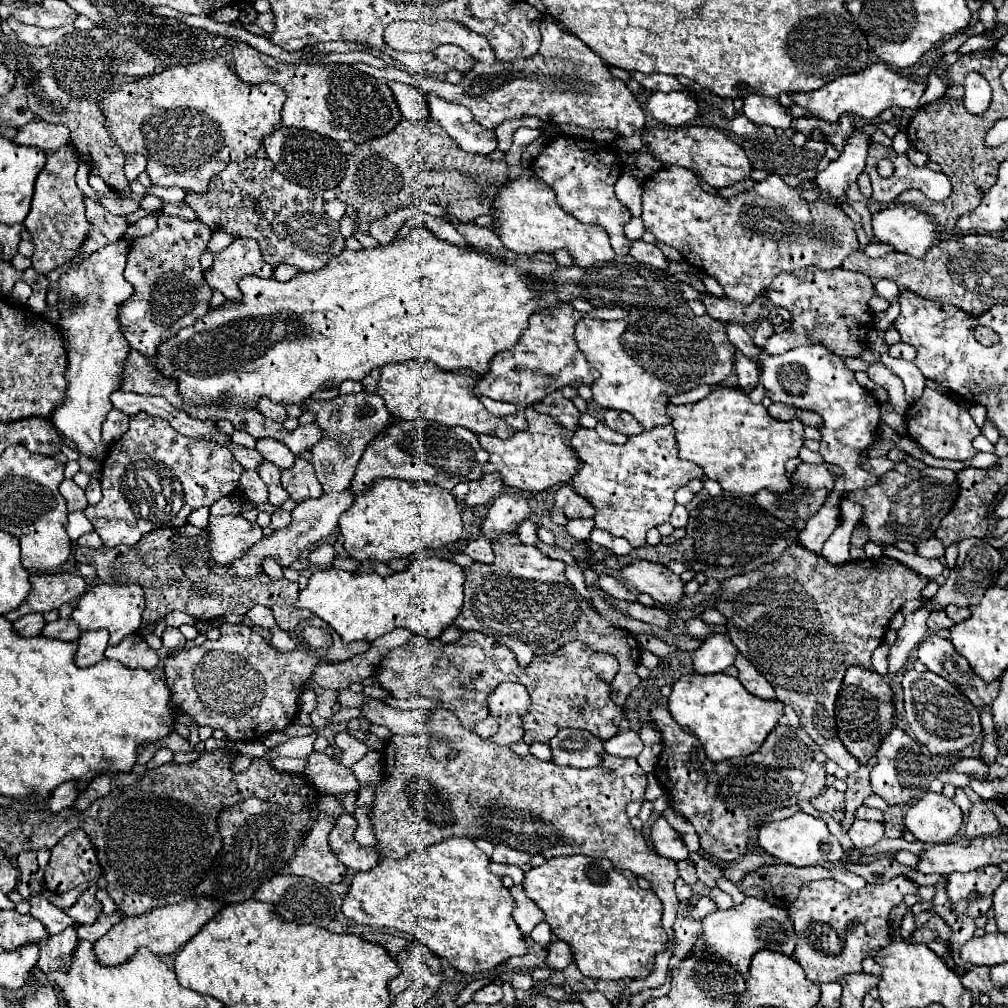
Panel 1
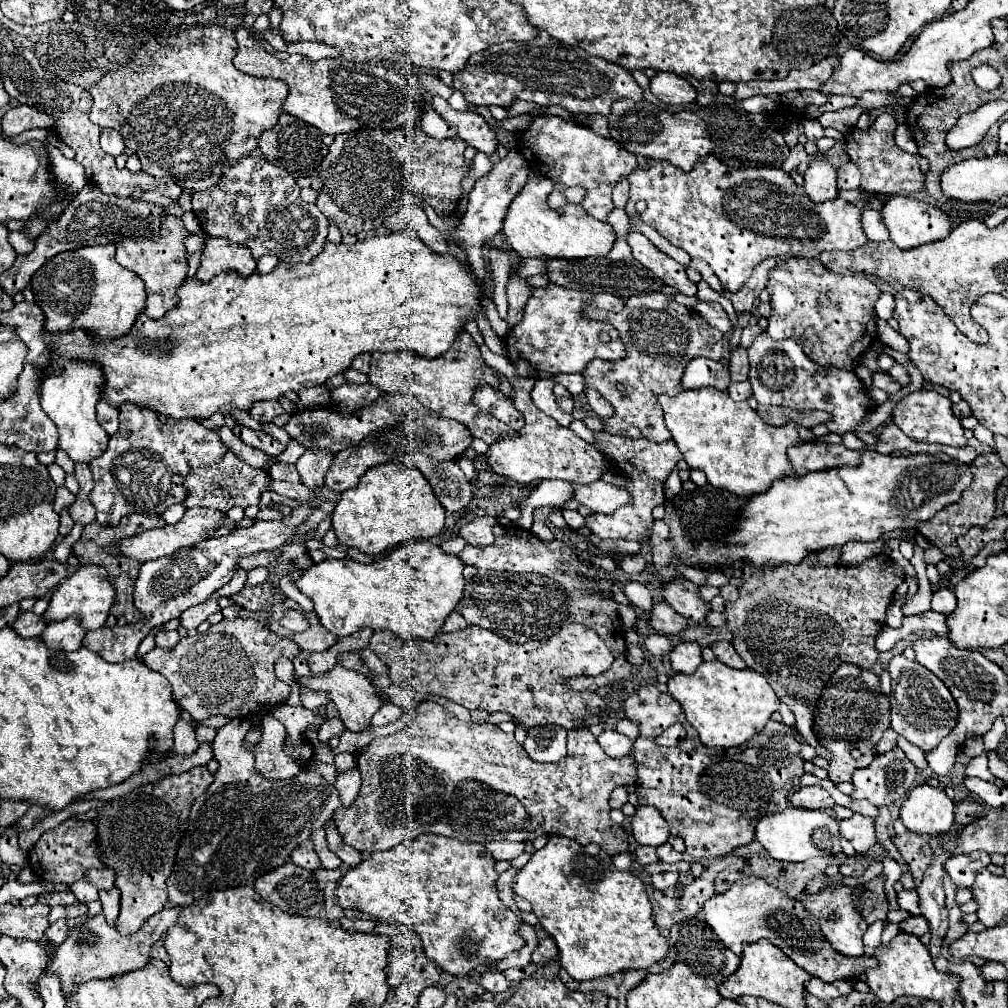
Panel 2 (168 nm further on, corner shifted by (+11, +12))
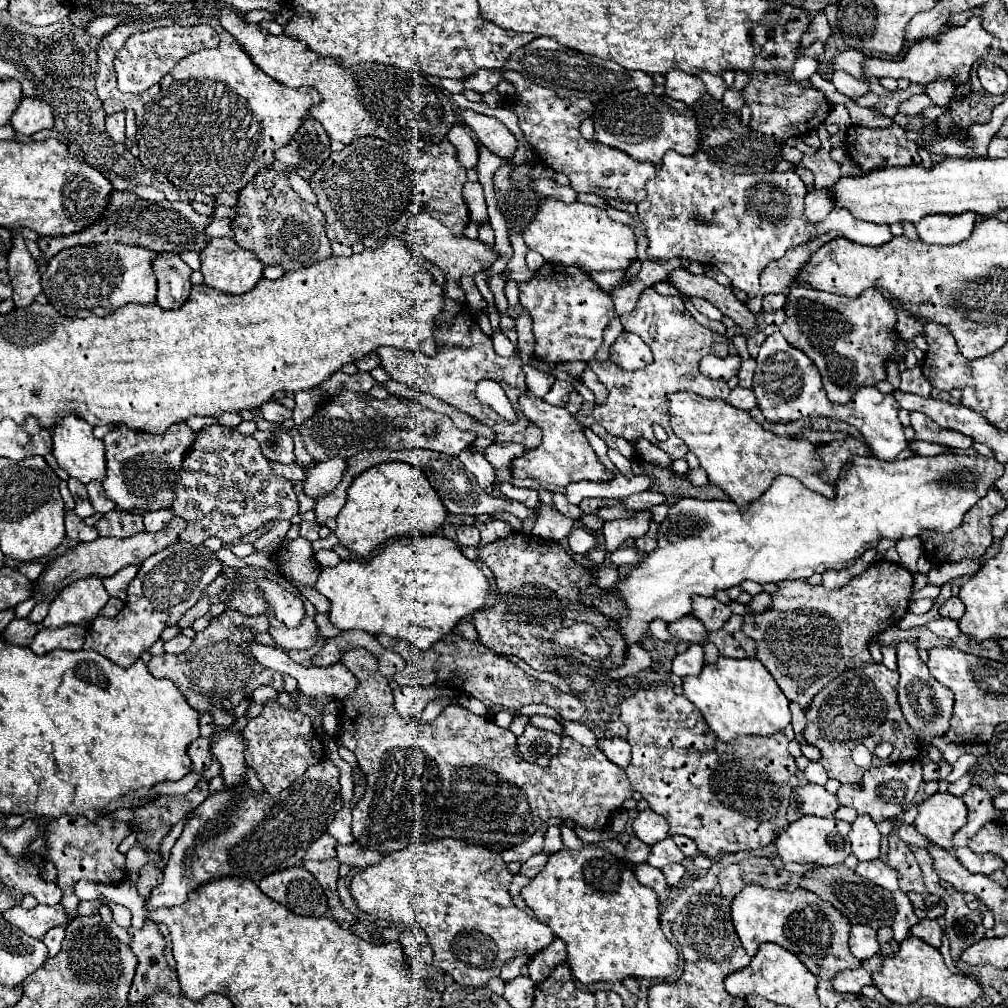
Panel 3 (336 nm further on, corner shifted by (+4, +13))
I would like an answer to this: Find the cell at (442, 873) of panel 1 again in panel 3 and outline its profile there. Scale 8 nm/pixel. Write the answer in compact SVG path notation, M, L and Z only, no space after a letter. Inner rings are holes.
M442 838L426 844L409 844L398 852L388 852L378 864L360 870L352 878L350 892L356 906L376 918L420 926L430 938L434 966L450 974L460 986L486 986L490 978L500 976L500 968L506 960L522 952L534 956L554 940L554 934L546 924L514 906L508 894L510 882L512 874L500 854L486 846Z

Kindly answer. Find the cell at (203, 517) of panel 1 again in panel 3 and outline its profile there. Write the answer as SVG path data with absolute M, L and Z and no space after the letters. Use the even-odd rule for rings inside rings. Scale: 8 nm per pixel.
M156 510L156 512L146 512L144 514L144 526L148 532L158 532L166 528L166 524L174 518L174 512L168 510Z

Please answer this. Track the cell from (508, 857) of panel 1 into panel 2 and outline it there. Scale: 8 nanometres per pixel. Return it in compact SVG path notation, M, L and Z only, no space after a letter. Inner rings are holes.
M491 841L485 845L487 851L499 861L499 859L515 859L519 857L523 851L525 851L525 845L523 843L511 843L511 841Z

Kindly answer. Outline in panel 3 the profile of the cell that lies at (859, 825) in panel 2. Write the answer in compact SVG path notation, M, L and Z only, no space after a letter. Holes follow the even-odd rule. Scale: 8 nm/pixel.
M868 814L858 816L852 824L852 830L848 834L852 842L852 852L856 858L862 860L876 860L880 856L880 832Z

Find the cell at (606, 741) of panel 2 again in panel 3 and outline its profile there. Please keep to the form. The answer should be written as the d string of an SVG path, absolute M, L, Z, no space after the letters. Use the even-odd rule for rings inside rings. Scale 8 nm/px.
M612 736L612 738L606 738L604 740L604 746L602 746L602 752L606 754L606 758L622 768L628 766L630 762L630 746L624 738L618 738L618 736Z

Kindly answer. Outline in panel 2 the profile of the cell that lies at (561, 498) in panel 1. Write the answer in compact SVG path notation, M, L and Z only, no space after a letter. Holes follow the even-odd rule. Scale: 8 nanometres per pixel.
M599 479L589 485L575 485L575 499L581 505L591 507L595 513L613 513L617 507L627 505L631 501L631 495L625 489Z

